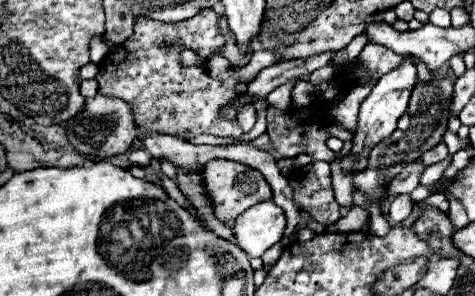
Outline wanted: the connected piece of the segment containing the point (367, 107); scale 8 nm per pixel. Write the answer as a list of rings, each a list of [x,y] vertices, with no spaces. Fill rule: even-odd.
[[[404,56],[402,64],[396,66],[394,70],[390,70],[388,74],[384,74],[372,88],[372,92],[366,96],[366,100],[360,104],[360,114],[358,114],[358,128],[354,132],[354,140],[352,140],[352,152],[358,156],[358,164],[356,168],[362,168],[362,164],[366,164],[366,148],[378,144],[378,140],[390,136],[396,130],[396,122],[398,118],[406,112],[408,102],[410,102],[410,94],[414,90],[416,84],[416,64],[412,60],[412,56]]]

